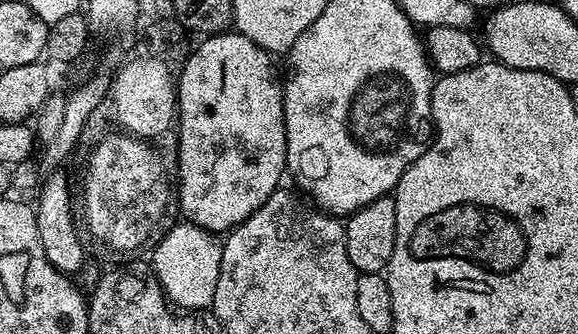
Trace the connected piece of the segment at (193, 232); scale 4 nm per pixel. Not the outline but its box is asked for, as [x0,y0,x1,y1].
[151,220,222,312]

